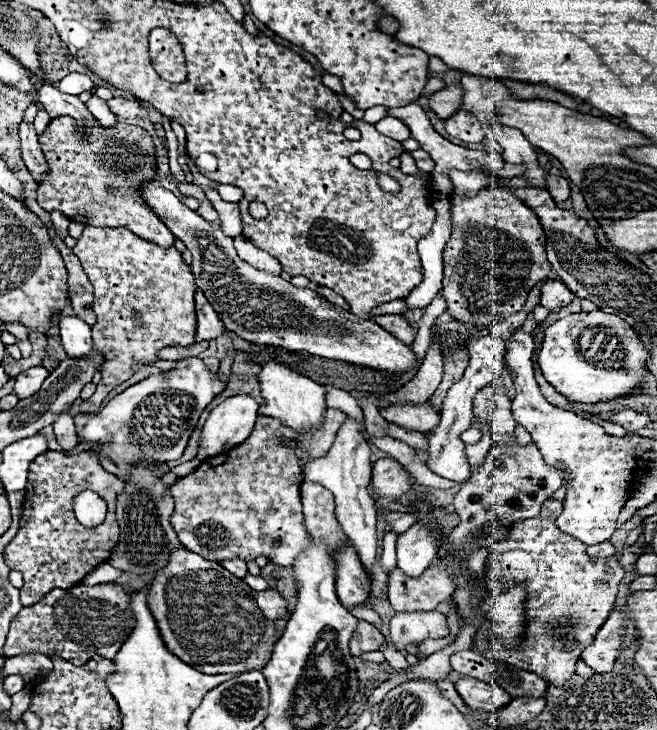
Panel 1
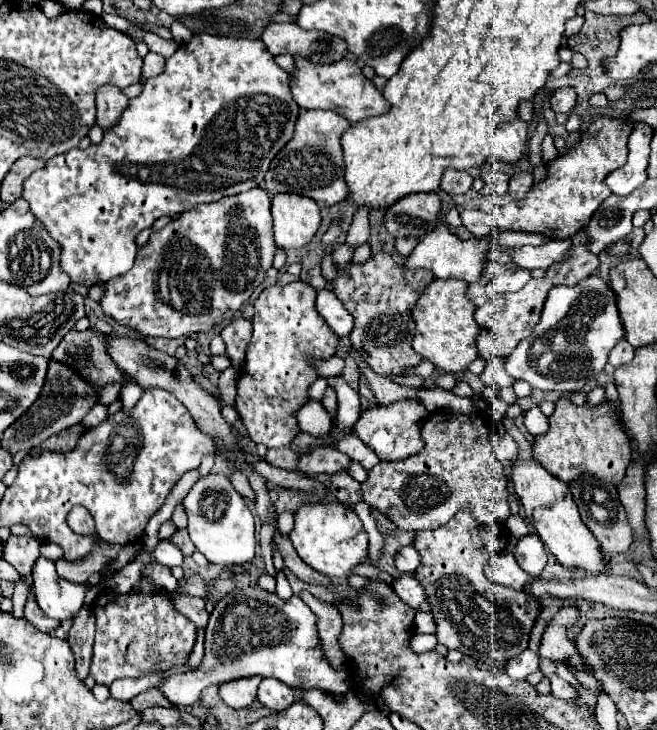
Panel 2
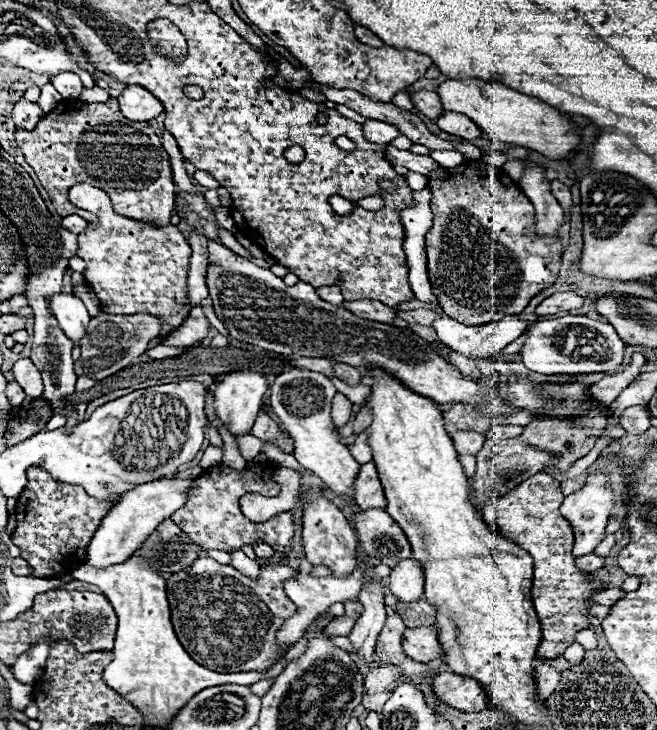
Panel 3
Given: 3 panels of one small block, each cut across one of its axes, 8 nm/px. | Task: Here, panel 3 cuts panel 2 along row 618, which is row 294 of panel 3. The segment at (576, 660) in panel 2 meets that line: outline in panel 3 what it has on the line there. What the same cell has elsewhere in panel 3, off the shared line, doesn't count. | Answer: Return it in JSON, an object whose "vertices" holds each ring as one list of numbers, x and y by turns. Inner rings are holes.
{"vertices":[[556,292,552,296,548,296,546,300,542,300,536,306,536,314,538,316,546,316,546,314,556,314,556,312,566,312,572,308,582,308,584,306,584,298,578,296,576,292]]}

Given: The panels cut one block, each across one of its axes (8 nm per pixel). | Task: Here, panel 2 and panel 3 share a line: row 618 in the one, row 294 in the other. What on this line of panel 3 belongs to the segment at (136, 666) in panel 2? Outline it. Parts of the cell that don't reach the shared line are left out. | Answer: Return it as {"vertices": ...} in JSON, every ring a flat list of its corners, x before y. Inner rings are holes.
{"vertices":[[76,184,70,188,68,198,72,200,72,204,76,204,82,210,88,210,92,214,96,214,100,218,100,224,94,226,90,224,82,234,78,234,78,256,86,262,86,270,82,272,86,282,92,286,92,290,96,292,98,300,100,300,100,308,106,314,136,314,136,312,148,312,152,316,160,316,162,330,160,334,148,344,148,348,154,348,156,344,160,344,164,340,164,336,168,336,168,332,174,332,176,328,180,328,180,324,188,318,191,310,188,300,188,268,190,268,190,246,184,240,182,232,176,226,166,226,166,228,156,228,138,220,130,220,124,216,118,216,112,210,112,202,108,198,106,192,102,192,100,188,94,188,90,184]]}

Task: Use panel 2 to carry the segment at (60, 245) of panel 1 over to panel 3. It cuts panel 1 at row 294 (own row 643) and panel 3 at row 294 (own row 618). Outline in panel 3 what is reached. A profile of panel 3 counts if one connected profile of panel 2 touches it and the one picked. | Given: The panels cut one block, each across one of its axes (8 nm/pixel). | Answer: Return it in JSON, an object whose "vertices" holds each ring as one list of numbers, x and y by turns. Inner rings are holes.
{"vertices":[[78,284,78,286,74,286,74,296,84,302,84,306,86,306,88,312,90,312,90,316,98,316,98,314,100,314,100,304,98,304,98,300,96,300,96,294,92,292,92,288,88,288,88,284]]}

